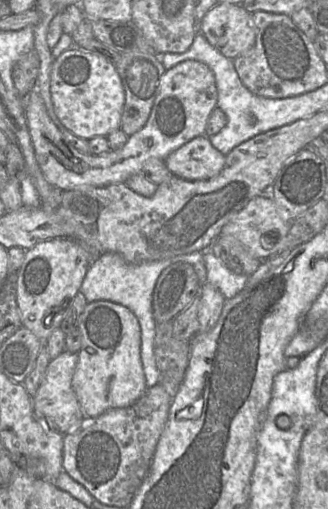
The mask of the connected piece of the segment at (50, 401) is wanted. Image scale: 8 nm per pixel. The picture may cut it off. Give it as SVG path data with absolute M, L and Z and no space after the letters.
M66 350L51 360L36 394L32 397L35 414L42 419L52 431L62 435L66 435L75 428L78 428L85 417L72 386L72 379L77 362L78 354L70 353Z

